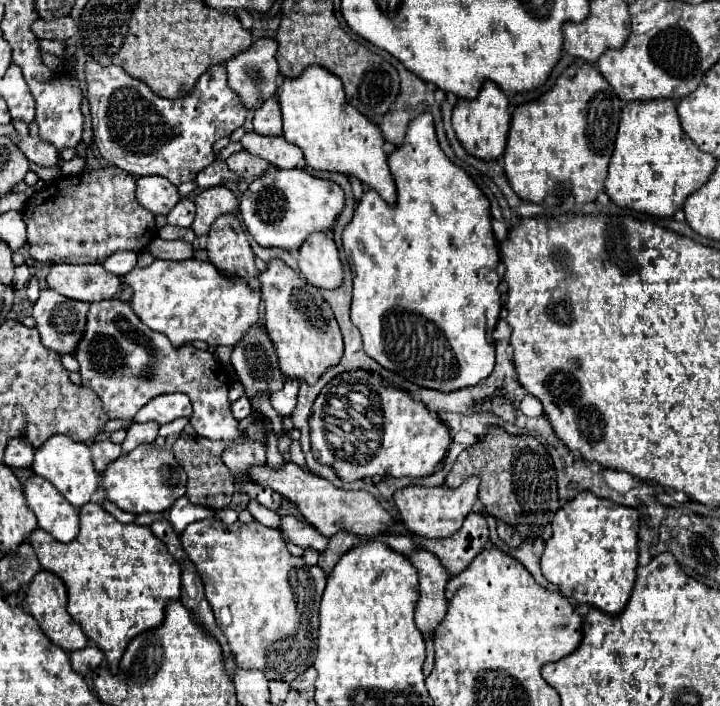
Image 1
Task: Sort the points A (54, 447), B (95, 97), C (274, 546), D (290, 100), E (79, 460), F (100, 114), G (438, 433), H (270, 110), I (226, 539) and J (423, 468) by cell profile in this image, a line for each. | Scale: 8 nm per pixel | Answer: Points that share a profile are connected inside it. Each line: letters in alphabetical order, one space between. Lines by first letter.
A E
B F
C I
D
G J
H

